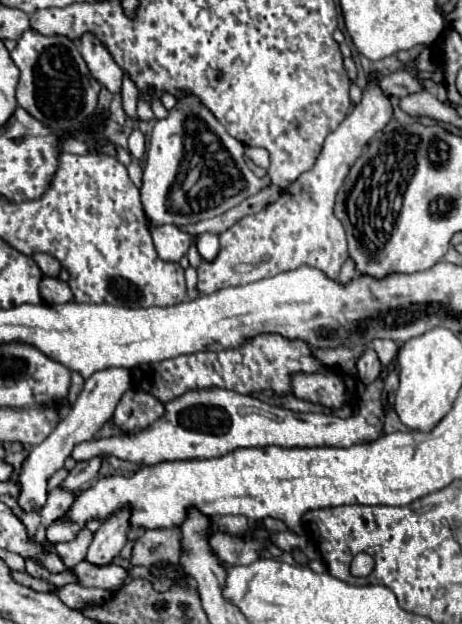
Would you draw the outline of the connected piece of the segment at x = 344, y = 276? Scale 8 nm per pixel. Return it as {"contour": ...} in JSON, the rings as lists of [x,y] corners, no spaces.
{"contour":[[[347,260],[347,262],[343,264],[343,268],[341,268],[339,282],[345,286],[345,284],[349,284],[349,282],[351,282],[355,276],[357,276],[357,272],[355,272],[355,264],[353,264],[351,260]]]}

